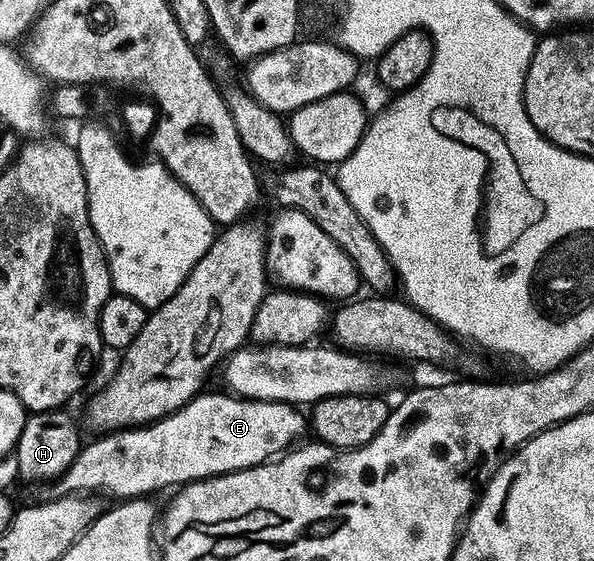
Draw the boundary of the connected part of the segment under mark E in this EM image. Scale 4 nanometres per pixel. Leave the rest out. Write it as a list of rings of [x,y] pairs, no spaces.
[[[223,391],[209,392],[202,392],[190,405],[184,405],[178,413],[173,413],[154,425],[101,435],[96,438],[98,441],[93,441],[90,445],[88,442],[75,459],[74,465],[56,482],[57,493],[101,495],[97,493],[105,492],[109,497],[117,497],[113,499],[145,499],[153,495],[149,493],[169,489],[172,485],[184,487],[193,485],[196,481],[208,481],[210,477],[222,477],[228,473],[270,464],[302,440],[300,437],[304,435],[305,427],[307,431],[306,418],[304,421],[294,406],[280,405],[274,401],[246,401],[244,397],[228,395]]]

